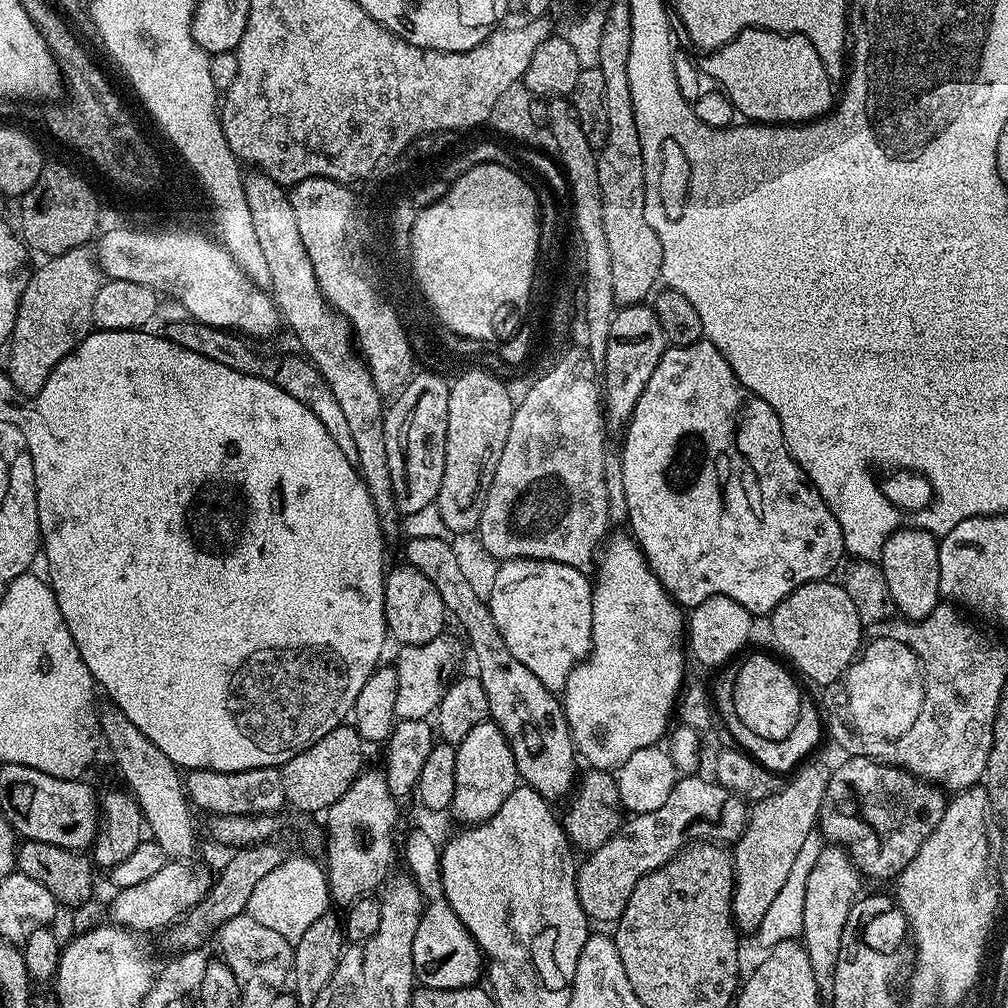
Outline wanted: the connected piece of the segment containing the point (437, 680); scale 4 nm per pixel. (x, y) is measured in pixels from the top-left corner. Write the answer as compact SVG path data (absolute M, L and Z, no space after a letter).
M445 634L425 644L405 644L399 651L394 661L398 674L394 714L397 720L428 720L442 702L446 687L444 671L454 671L460 660L460 644L451 634Z

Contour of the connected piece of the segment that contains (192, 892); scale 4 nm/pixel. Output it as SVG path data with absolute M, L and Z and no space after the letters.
M166 862L158 874L153 874L138 886L126 886L119 889L108 908L108 916L113 925L129 928L132 932L149 934L159 928L171 925L187 913L188 909L196 907L208 894L213 877L208 876L204 868L195 868L192 862Z

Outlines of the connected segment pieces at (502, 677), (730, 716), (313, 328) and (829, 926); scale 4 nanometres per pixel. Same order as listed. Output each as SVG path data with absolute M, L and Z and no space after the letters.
M414 537L410 544L416 547L415 563L424 571L426 578L436 581L438 594L442 594L442 602L449 613L456 615L458 623L464 627L464 632L468 635L468 640L472 643L472 652L476 655L476 668L482 686L486 686L486 698L490 698L489 717L495 720L502 730L510 750L514 754L516 771L519 779L523 783L529 784L538 794L542 794L549 802L563 801L565 797L573 791L578 780L576 772L576 760L578 764L578 753L572 742L572 731L568 728L568 719L564 717L564 705L558 699L557 693L550 691L506 646L498 626L494 622L492 612L488 609L485 597L476 593L476 588L472 585L470 577L464 573L464 564L460 561L460 556L451 548L449 541L444 538Z
M725 666L719 669L716 680L716 689L713 687L710 692L710 699L714 705L715 715L718 720L724 723L724 728L733 736L735 743L747 752L757 762L768 771L779 774L788 774L793 771L801 762L807 761L813 755L812 751L820 744L820 732L822 734L822 713L815 703L812 704L808 698L801 699L798 710L798 722L794 722L794 730L786 734L786 738L781 740L771 740L761 738L759 734L754 734L754 730L742 723L742 718L738 718L738 710L734 710L734 698L732 697L732 685L734 683L734 672L731 667Z
M253 172L244 178L244 190L246 192L247 206L253 217L253 227L261 249L264 251L266 266L269 267L270 284L268 285L270 295L280 309L281 317L285 325L290 326L299 344L302 346L303 355L312 361L316 369L326 378L327 384L334 391L334 398L338 401L338 406L345 415L346 422L349 423L349 431L353 437L354 446L357 447L355 464L360 474L361 480L367 486L371 501L374 502L375 512L379 516L380 528L385 535L399 533L400 530L400 511L396 506L396 495L393 490L393 480L390 478L389 462L386 454L388 453L388 443L385 441L384 428L384 400L382 393L377 389L373 376L369 372L368 365L358 355L354 343L354 333L340 313L335 312L328 304L324 295L320 292L317 279L314 278L313 263L310 262L306 254L305 247L302 246L301 235L298 233L298 224L295 221L294 210L291 197L283 185L277 183L271 176Z
M825 846L806 881L804 926L802 943L814 969L814 982L818 982L821 997L831 997L834 990L834 974L838 966L838 950L842 950L844 927L853 904L861 895L860 871L852 863L848 849L843 846Z

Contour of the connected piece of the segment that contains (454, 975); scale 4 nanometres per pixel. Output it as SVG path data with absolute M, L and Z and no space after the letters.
M437 896L425 905L414 934L413 959L417 981L423 987L432 989L473 987L479 976L481 979L484 966L483 953L476 940L443 896Z

